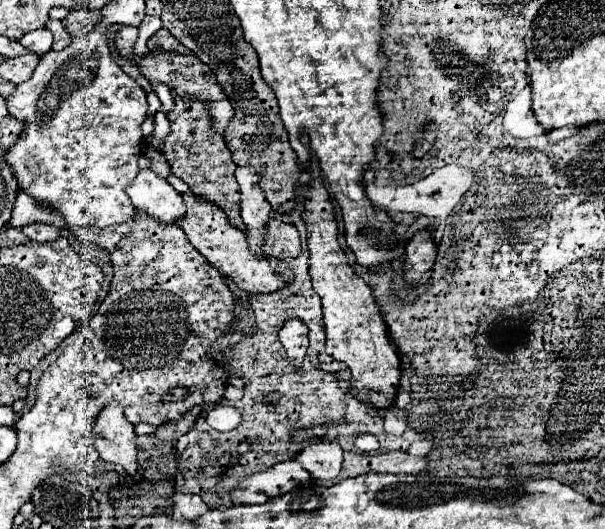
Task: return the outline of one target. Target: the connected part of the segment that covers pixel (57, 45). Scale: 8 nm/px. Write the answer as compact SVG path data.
M50 19L46 27L48 27L48 29L52 31L52 35L54 35L54 45L52 45L54 51L62 51L62 49L66 49L66 47L72 43L72 37L70 37L70 33L66 31L66 27L64 27L62 21Z

